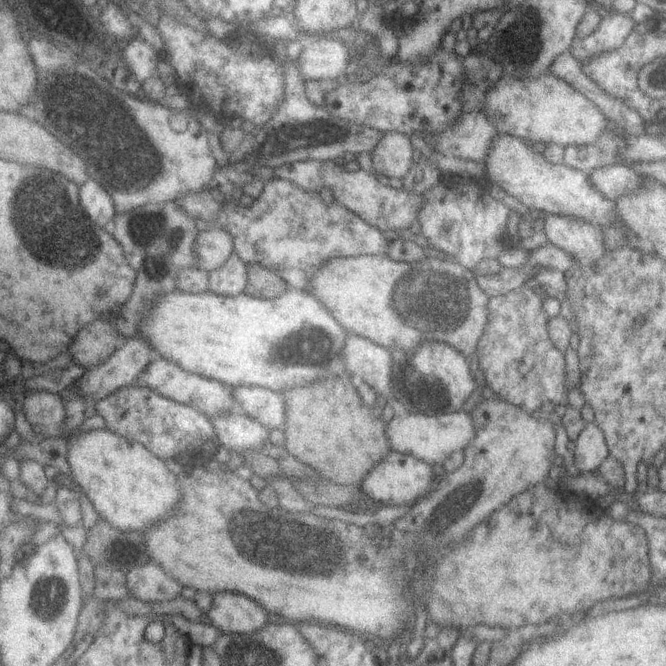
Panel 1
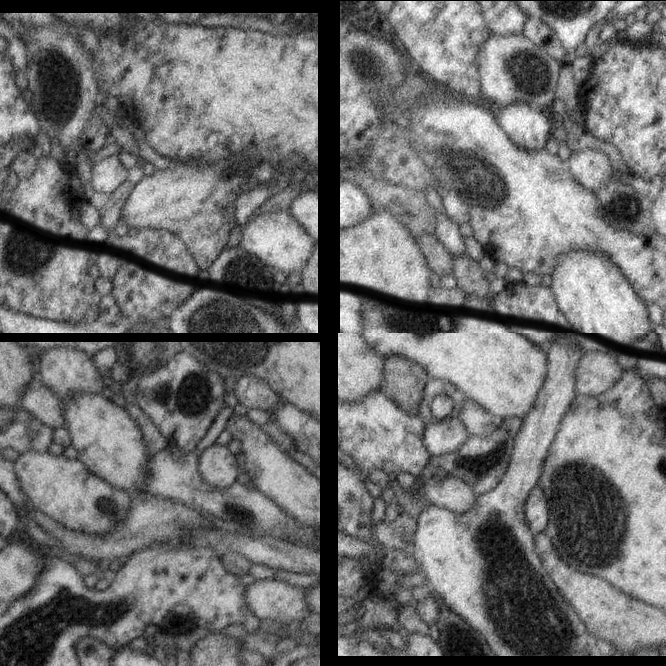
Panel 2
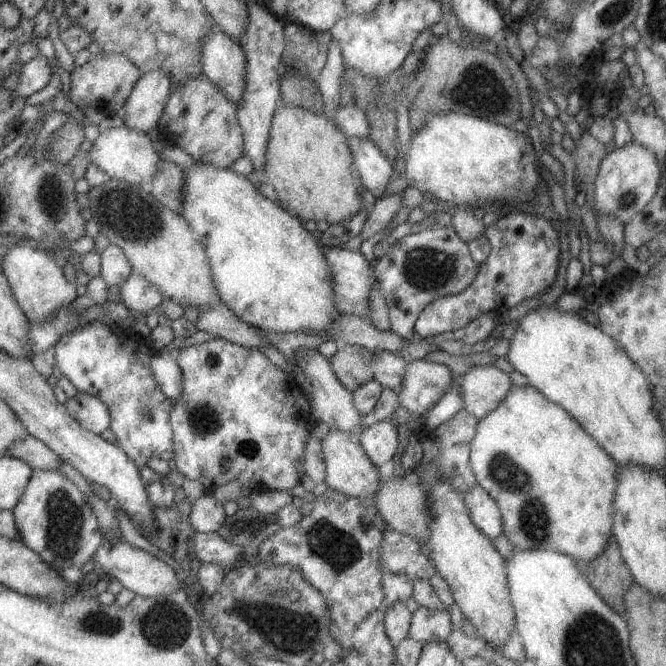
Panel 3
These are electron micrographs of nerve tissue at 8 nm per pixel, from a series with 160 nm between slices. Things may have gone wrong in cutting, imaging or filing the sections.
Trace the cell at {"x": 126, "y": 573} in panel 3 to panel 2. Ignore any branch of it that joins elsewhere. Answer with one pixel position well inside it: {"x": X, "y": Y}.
{"x": 273, "y": 600}

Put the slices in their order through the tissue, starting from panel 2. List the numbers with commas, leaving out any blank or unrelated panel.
2, 1, 3

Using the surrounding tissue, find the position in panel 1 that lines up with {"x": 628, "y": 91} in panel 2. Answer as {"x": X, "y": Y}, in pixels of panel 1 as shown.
{"x": 135, "y": 662}

